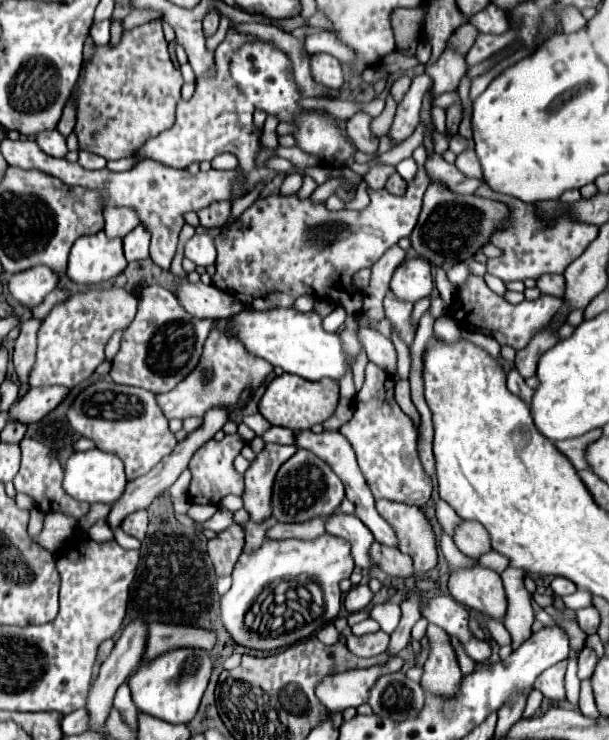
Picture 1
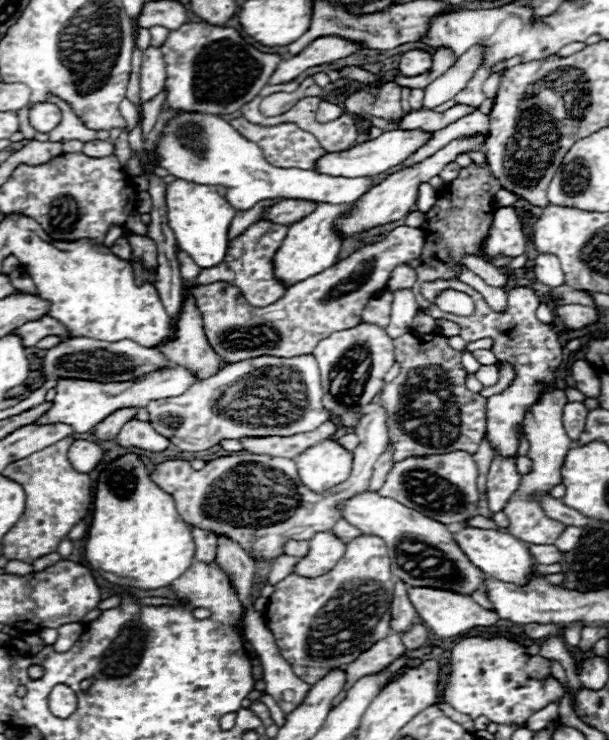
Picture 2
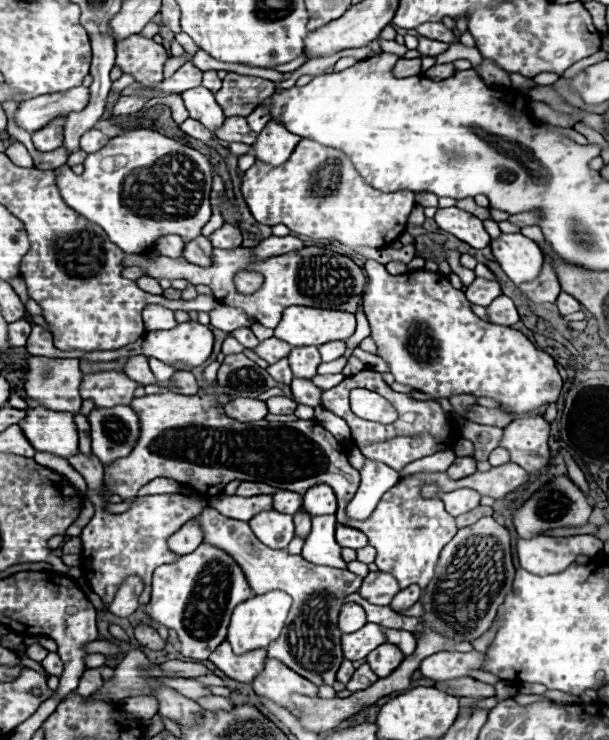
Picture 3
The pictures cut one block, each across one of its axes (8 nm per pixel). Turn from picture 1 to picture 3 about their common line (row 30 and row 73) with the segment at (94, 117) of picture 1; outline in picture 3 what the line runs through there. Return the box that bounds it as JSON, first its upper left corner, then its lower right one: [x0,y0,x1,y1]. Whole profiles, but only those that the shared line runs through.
[116,34,168,86]

